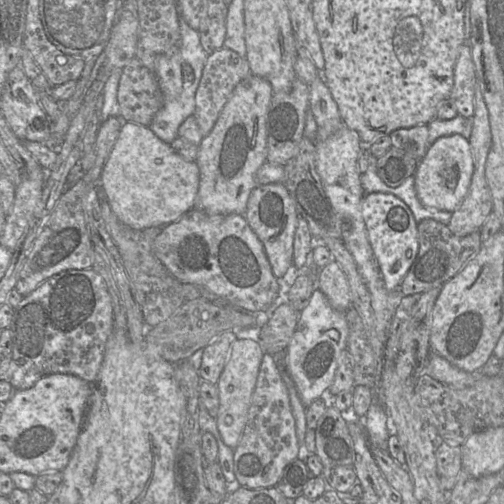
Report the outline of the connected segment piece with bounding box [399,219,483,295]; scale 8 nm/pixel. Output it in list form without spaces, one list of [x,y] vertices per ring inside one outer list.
[[[423,219],[418,222],[417,230],[419,250],[399,285],[399,290],[403,295],[422,294],[434,287],[442,287],[478,253],[483,244],[480,231],[466,236],[457,236],[450,231],[448,225],[434,219]]]

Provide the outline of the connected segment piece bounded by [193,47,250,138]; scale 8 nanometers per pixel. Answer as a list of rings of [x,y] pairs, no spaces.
[[[221,48],[210,54],[206,60],[202,77],[195,93],[195,117],[203,138],[208,136],[214,127],[224,105],[228,102],[237,84],[250,74],[246,57],[236,52]]]

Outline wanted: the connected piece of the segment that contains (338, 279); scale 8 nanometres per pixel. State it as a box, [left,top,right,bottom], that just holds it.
[317,260,351,312]

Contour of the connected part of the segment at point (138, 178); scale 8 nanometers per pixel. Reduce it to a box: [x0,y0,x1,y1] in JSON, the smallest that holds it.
[99,122,199,230]

